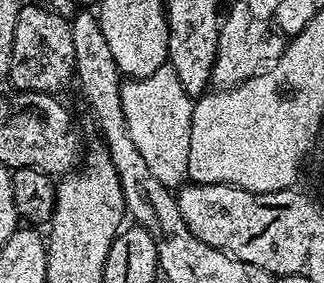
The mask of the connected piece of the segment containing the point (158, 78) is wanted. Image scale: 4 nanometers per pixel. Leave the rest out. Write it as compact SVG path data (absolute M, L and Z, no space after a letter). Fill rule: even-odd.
M171 64L158 68L145 78L121 81L121 106L126 128L138 153L146 160L155 179L169 188L180 188L189 181L190 128L194 99L182 88L182 80Z

